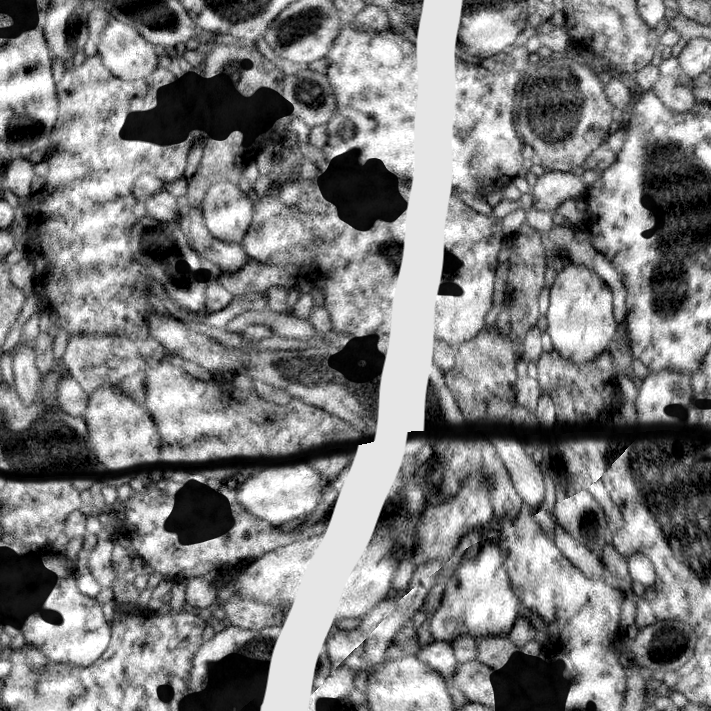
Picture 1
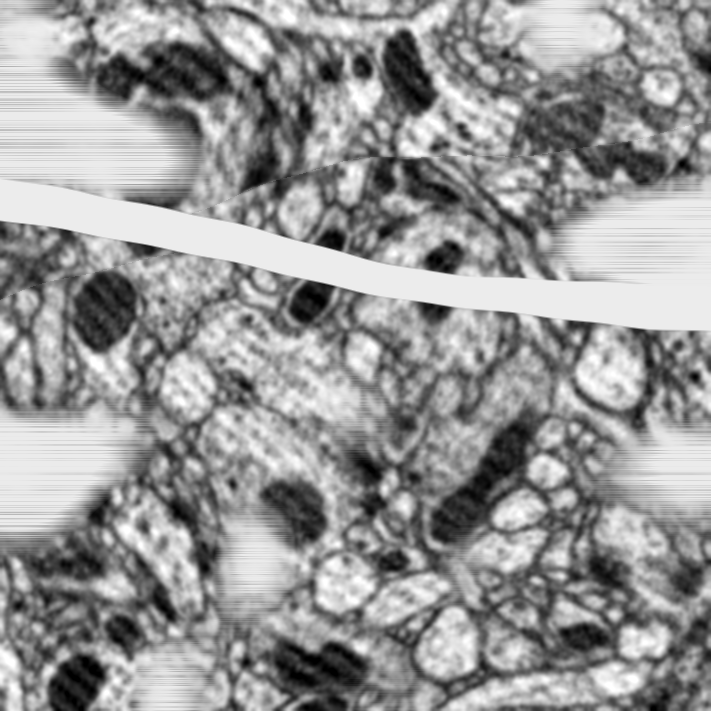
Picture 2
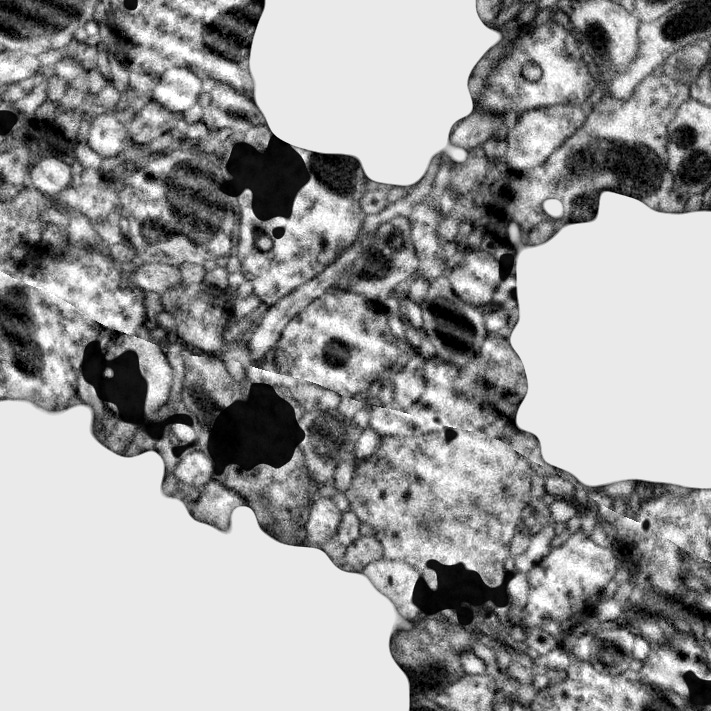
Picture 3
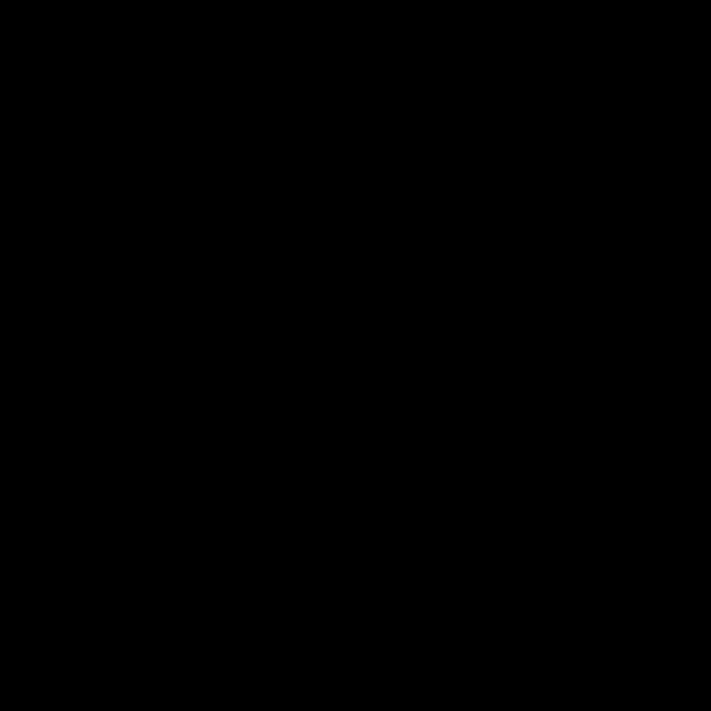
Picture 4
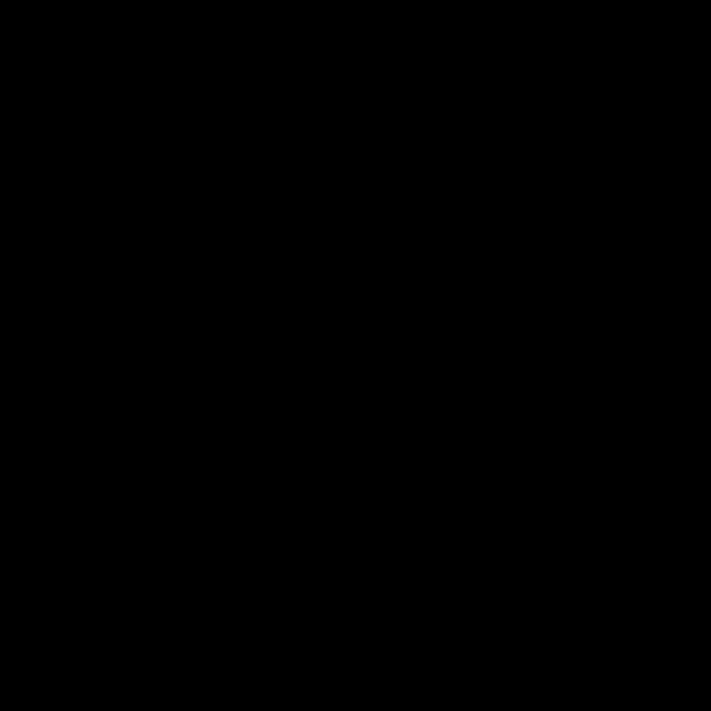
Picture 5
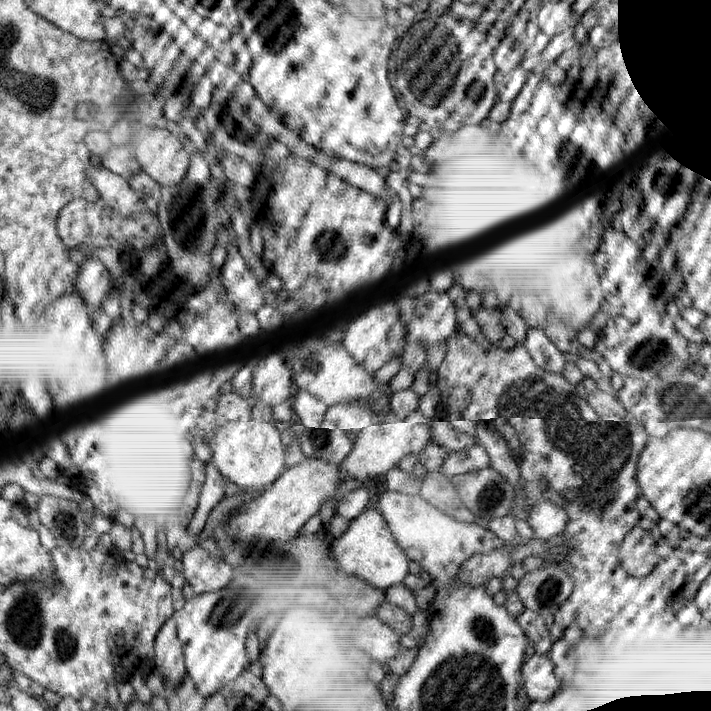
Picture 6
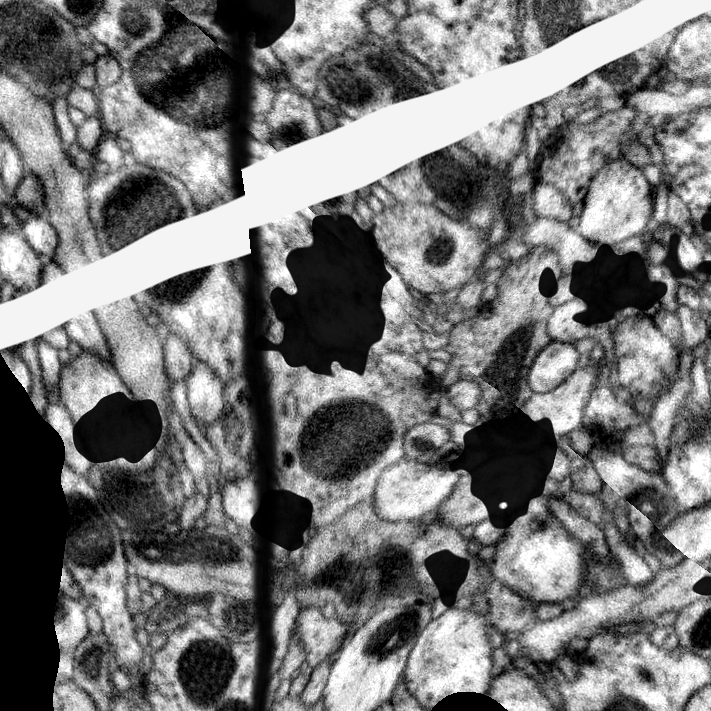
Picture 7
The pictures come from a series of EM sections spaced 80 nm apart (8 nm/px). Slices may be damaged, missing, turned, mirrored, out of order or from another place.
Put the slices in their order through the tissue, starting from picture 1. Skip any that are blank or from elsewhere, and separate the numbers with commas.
1, 6, 3, 2, 7

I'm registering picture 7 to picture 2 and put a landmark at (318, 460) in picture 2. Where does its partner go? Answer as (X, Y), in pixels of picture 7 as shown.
(375, 384)

